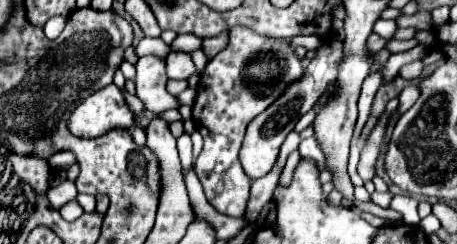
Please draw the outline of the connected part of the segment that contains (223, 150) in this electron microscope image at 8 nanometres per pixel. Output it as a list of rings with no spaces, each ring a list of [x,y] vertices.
[[[244,26],[230,30],[228,46],[204,68],[192,110],[196,128],[204,136],[204,148],[196,158],[196,174],[208,202],[218,212],[226,216],[246,214],[252,180],[238,158],[246,126],[254,116],[264,112],[270,102],[284,92],[284,86],[302,74],[302,70],[302,60],[292,52],[288,42],[252,34],[252,30],[246,30]]]

